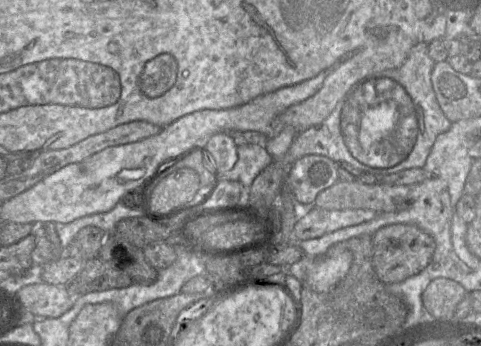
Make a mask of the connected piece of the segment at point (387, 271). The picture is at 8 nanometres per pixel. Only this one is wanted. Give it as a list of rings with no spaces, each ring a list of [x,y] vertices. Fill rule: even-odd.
[[[392,224],[379,229],[373,236],[372,263],[377,277],[385,284],[402,282],[423,270],[435,251],[431,235],[410,224]]]

